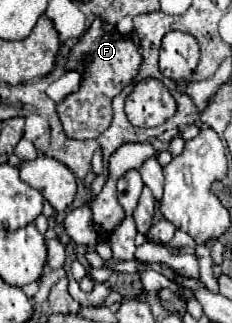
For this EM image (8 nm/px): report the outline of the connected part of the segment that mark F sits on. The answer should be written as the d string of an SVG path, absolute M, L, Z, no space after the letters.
M95 18L85 36L71 48L65 62L65 70L75 70L83 76L79 90L57 104L57 114L65 136L77 140L99 138L113 120L113 98L135 80L139 66L141 46L137 46L137 38L133 38L133 34L119 34L117 30L111 30L101 18Z

